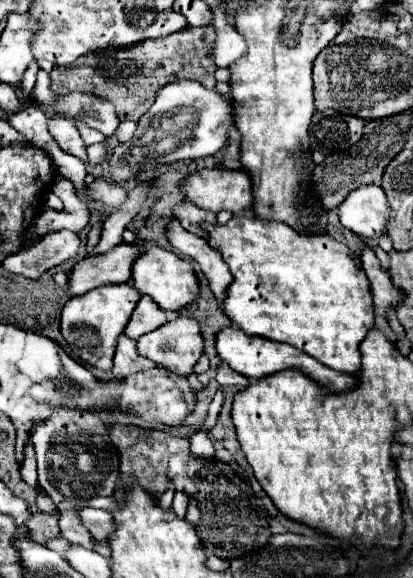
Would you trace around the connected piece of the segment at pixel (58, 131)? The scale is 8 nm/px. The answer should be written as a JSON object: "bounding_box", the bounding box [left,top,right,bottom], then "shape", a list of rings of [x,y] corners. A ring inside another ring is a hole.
{"bounding_box":[49,117,87,161],"shape":[[[51,117],[49,119],[49,133],[53,135],[53,139],[59,143],[59,147],[65,153],[87,161],[85,143],[81,141],[81,135],[79,135],[79,131],[77,131],[77,127],[73,125],[71,119],[67,119],[67,117]]]}

